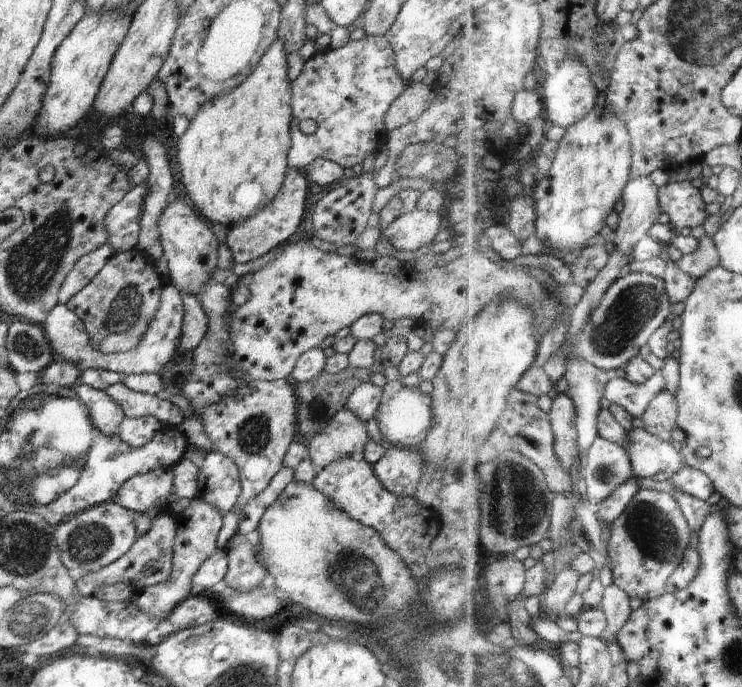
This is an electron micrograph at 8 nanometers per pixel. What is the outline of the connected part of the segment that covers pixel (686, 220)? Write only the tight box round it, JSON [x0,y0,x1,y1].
[660,178,709,229]

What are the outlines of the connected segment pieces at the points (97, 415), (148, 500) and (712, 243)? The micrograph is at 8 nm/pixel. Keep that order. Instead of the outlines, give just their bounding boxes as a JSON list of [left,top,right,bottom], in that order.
[[73,383,126,437],[111,467,173,514],[677,236,722,280]]

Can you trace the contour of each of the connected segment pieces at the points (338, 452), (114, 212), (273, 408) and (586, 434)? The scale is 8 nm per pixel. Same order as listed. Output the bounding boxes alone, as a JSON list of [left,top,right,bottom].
[[306,409,369,468],[104,180,147,254],[200,380,299,505],[567,357,613,453]]

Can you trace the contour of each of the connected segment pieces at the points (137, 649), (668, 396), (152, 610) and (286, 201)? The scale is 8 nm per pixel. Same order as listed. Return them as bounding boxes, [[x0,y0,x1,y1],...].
[[76,635,153,658],[642,391,679,442],[134,499,223,622],[225,169,309,264]]

